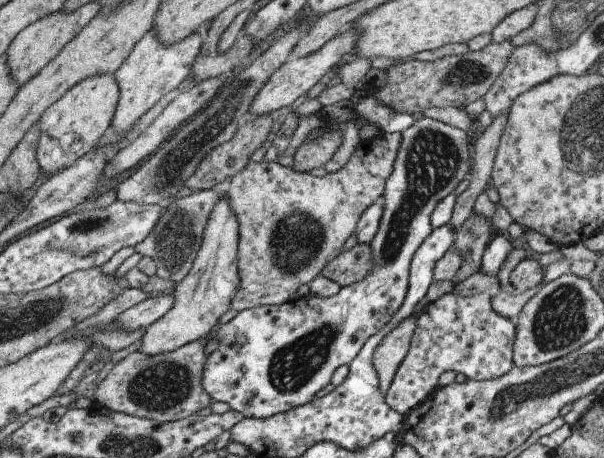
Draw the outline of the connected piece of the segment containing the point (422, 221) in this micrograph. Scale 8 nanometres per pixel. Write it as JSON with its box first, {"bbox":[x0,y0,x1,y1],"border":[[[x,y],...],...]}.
{"bbox":[202,116,472,419],"border":[[[427,116],[415,120],[409,129],[401,131],[397,159],[381,198],[384,214],[381,215],[377,235],[369,245],[373,253],[373,271],[365,279],[341,288],[333,297],[308,294],[279,305],[262,305],[240,311],[229,323],[218,325],[213,335],[217,337],[219,347],[208,355],[202,379],[203,389],[213,402],[227,403],[230,409],[243,413],[244,418],[265,419],[315,399],[315,395],[331,383],[335,369],[350,364],[369,337],[387,325],[403,305],[409,289],[412,257],[434,229],[430,222],[431,212],[469,176],[472,161],[470,152],[466,131]]]}

